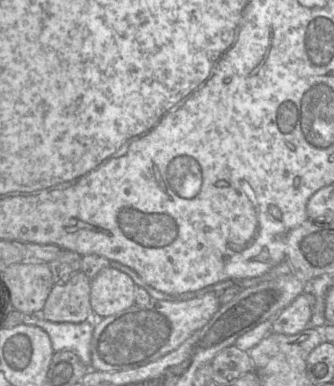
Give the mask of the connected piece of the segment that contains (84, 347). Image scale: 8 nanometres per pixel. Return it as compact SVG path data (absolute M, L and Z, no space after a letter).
M39 315L36 326L48 334L54 352L72 351L90 369L90 344L94 332L95 318L82 323L54 323Z

